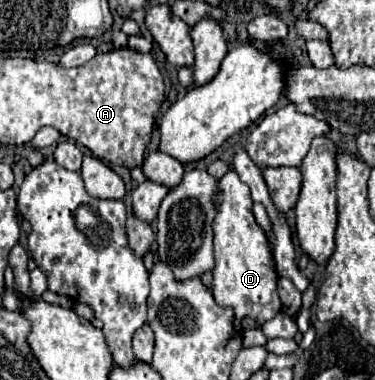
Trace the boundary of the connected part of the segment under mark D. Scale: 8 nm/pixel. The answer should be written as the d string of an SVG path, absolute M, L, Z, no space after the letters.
M231 169L219 179L219 195L215 197L217 217L213 223L215 231L215 269L213 269L213 297L217 305L231 307L235 317L251 317L257 323L273 319L281 311L281 299L277 293L277 271L265 231L257 225L251 207L249 187L241 183L237 173Z

